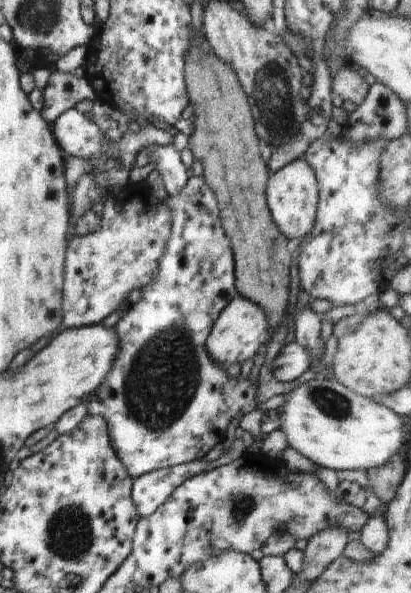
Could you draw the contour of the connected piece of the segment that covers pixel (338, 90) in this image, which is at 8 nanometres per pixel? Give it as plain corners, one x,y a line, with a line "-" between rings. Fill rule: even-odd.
346,63
332,78
332,94
344,102
359,106
367,96
369,85
357,73
357,68

